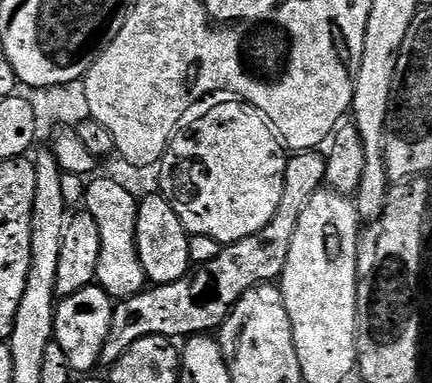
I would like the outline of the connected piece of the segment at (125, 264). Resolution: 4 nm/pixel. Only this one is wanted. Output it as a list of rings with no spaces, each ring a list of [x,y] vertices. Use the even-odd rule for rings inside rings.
[[[90,178],[86,182],[83,202],[84,210],[91,217],[95,217],[95,225],[99,225],[99,245],[101,248],[99,249],[99,269],[95,283],[96,286],[102,287],[114,301],[120,301],[127,297],[135,297],[147,286],[145,270],[139,261],[139,249],[137,248],[137,205],[139,199],[138,196],[133,196],[119,180],[97,178]]]

